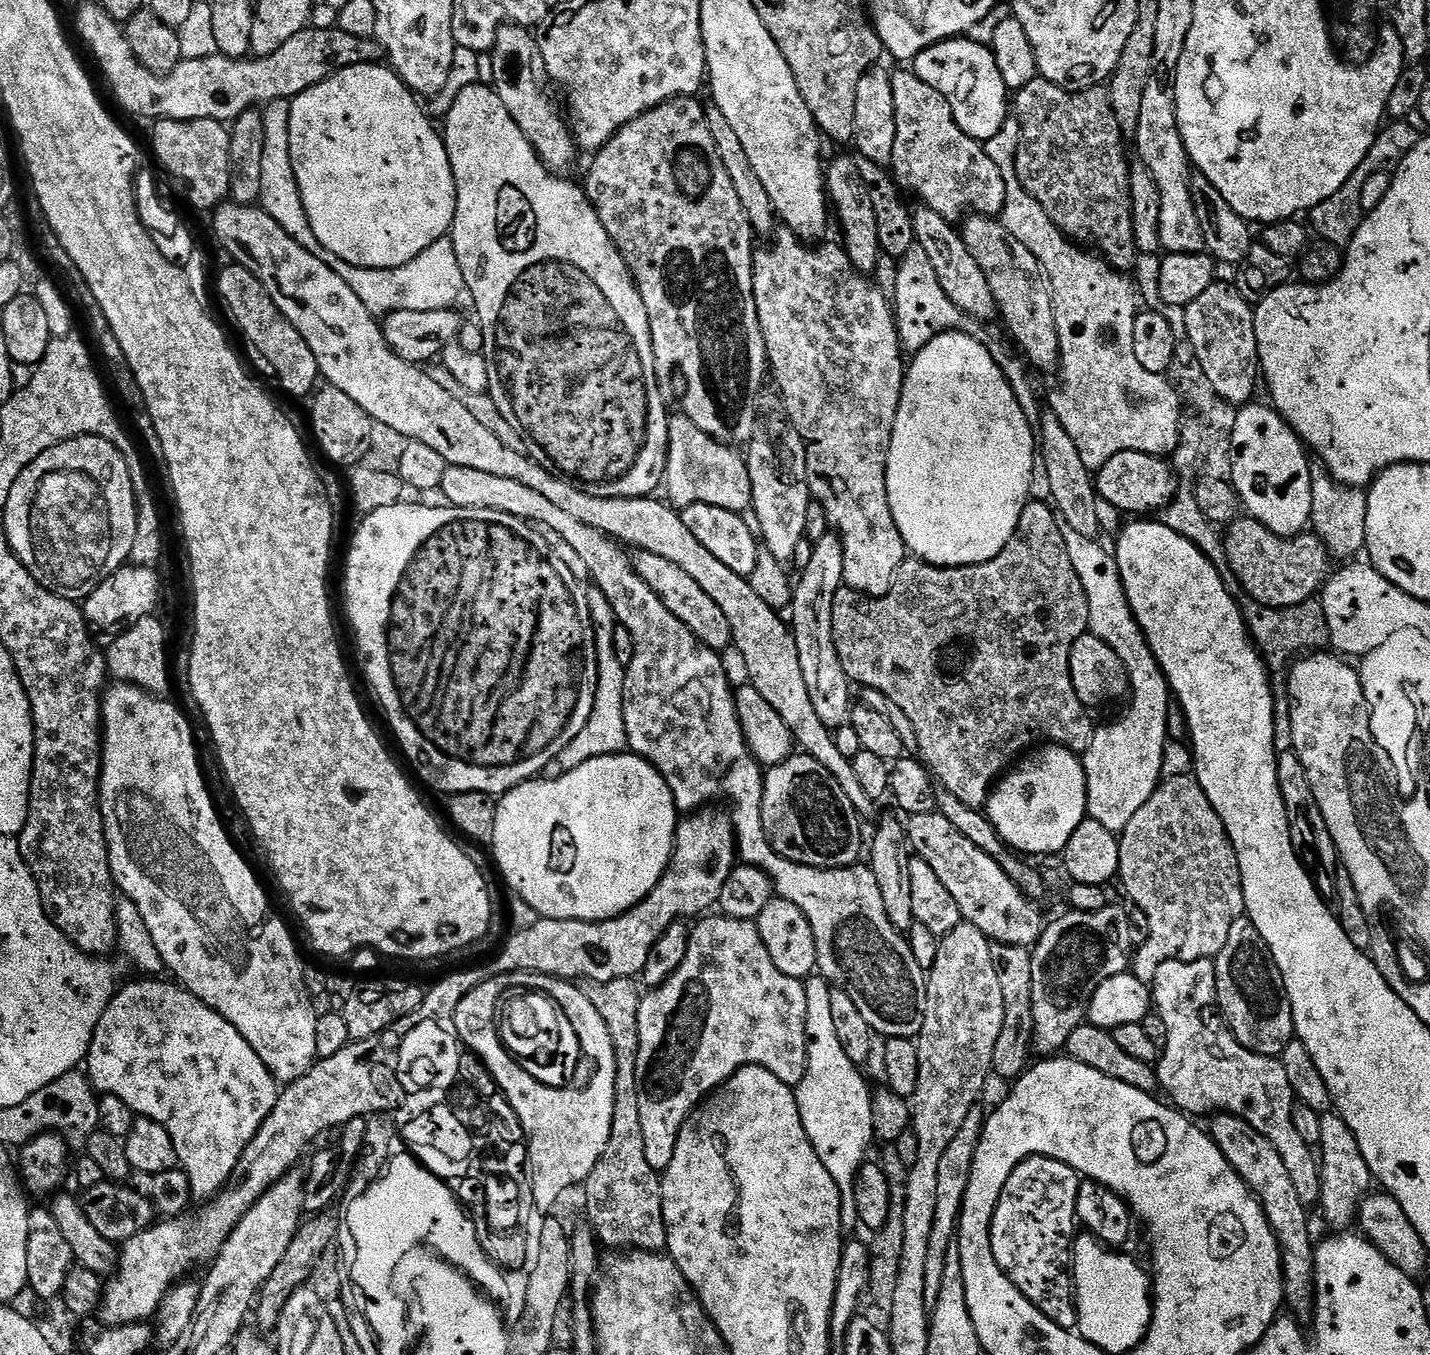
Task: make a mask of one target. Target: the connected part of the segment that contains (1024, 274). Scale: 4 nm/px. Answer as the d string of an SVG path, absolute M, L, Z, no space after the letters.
M972 214L963 224L966 250L974 254L974 262L982 266L982 274L986 274L986 282L990 282L999 319L1004 319L1009 334L1025 352L1023 355L1031 367L1033 364L1044 372L1051 368L1053 371L1060 363L1060 335L1056 329L1052 293L1038 258L1034 258L1034 254L1030 254L1030 250L1026 250L1026 246L1022 246L1022 242L1018 242L1018 238L1014 238L1014 234L1010 234L1010 230L1006 230L999 219Z

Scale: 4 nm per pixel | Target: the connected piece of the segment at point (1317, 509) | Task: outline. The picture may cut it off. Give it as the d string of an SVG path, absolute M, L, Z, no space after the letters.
M1316 462L1310 470L1312 479L1312 519L1311 531L1328 548L1329 557L1348 562L1365 551L1366 542L1366 506L1368 494L1365 489L1351 488L1338 482L1328 473L1323 464Z

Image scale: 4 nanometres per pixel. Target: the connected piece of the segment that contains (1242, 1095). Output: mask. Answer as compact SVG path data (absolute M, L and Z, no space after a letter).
M1196 960L1193 964L1183 964L1180 961L1165 962L1155 969L1156 981L1151 981L1150 991L1154 1001L1155 1011L1160 1011L1160 1020L1164 1023L1164 1042L1162 1040L1162 1055L1156 1066L1156 1080L1160 1088L1168 1094L1167 1099L1181 1112L1189 1114L1191 1117L1204 1116L1207 1112L1211 1114L1231 1114L1239 1116L1245 1120L1254 1130L1258 1130L1258 1134L1262 1134L1271 1144L1278 1150L1278 1154L1282 1154L1282 1158L1286 1162L1287 1179L1294 1182L1294 1186L1298 1190L1298 1194L1303 1198L1305 1205L1312 1206L1320 1199L1320 1169L1318 1167L1317 1157L1314 1155L1313 1149L1303 1140L1299 1130L1292 1121L1292 1111L1294 1109L1294 1093L1291 1088L1290 1078L1287 1077L1287 1070L1279 1059L1269 1058L1266 1056L1256 1056L1253 1052L1246 1050L1236 1041L1236 1035L1228 1029L1227 1023L1223 1015L1218 1014L1216 1003L1216 964Z

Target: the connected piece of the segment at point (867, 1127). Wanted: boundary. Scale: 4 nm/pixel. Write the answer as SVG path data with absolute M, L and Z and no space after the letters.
M813 974L803 981L806 990L806 1042L808 1043L808 1069L802 1083L795 1089L796 1102L802 1118L803 1129L807 1138L814 1146L819 1161L826 1167L826 1172L833 1178L836 1188L840 1192L841 1215L857 1214L856 1186L859 1173L865 1162L870 1144L875 1141L873 1130L873 1095L868 1090L864 1080L859 1076L857 1065L852 1064L843 1049L835 1024L834 1008L836 1004L832 999L832 992L828 989L829 981L819 974Z

